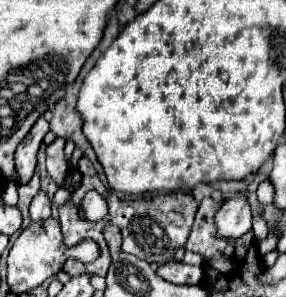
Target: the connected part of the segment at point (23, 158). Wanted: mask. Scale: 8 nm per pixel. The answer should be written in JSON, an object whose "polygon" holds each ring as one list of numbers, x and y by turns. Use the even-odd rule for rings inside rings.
{"polygon":[[40,117,34,127,30,129,30,133,22,139,22,143,16,149,16,183,18,185,26,185,36,169,36,155,38,149,42,145,44,135,48,133,48,123,44,117]]}

